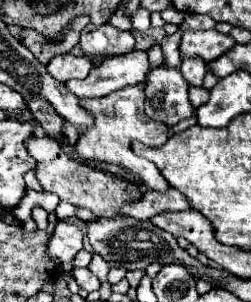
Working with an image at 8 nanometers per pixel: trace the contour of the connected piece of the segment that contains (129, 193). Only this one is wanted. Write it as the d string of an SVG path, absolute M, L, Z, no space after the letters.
M31 137L25 143L27 151L31 153L31 157L35 157L37 161L37 177L39 183L43 187L43 191L55 193L59 195L59 199L77 205L77 207L85 207L89 211L93 211L97 217L125 217L121 213L121 207L125 205L133 205L137 201L143 199L143 193L139 191L137 185L133 185L131 181L123 181L121 177L115 177L107 171L95 169L91 165L83 165L75 159L71 159L59 141L53 141L51 137Z

